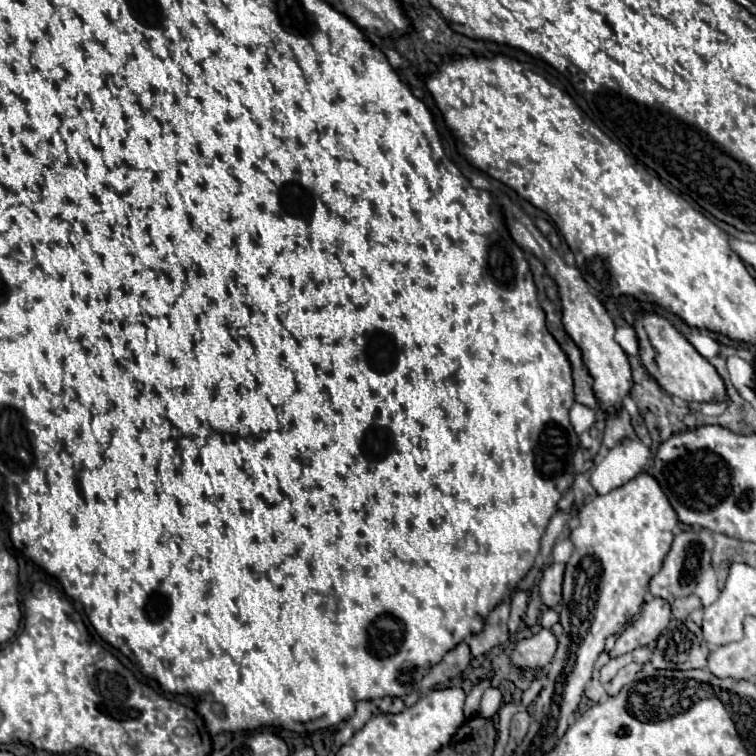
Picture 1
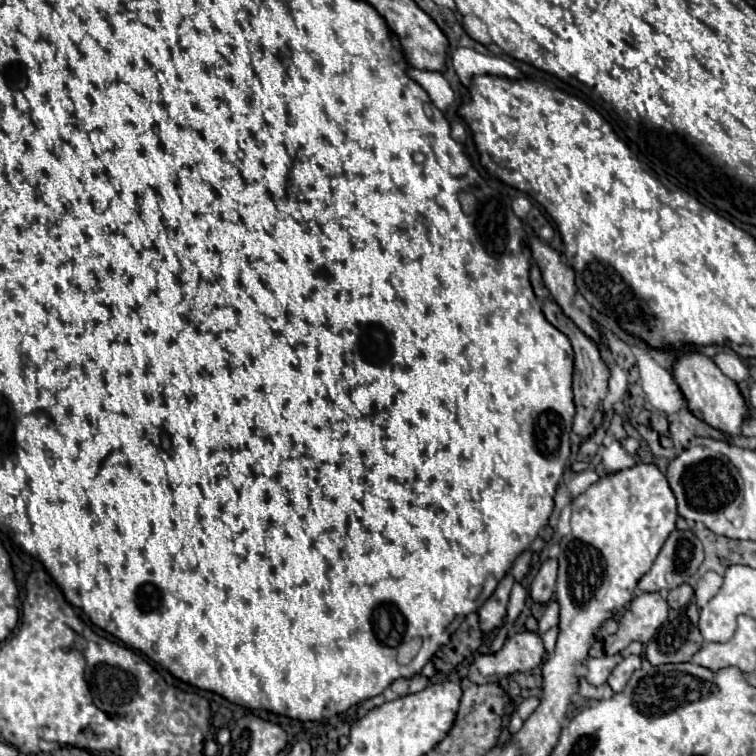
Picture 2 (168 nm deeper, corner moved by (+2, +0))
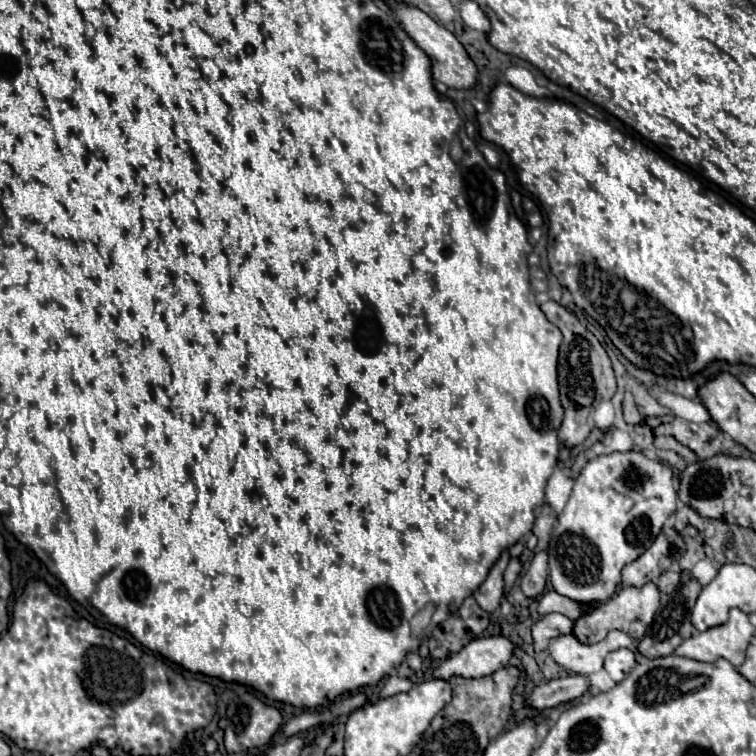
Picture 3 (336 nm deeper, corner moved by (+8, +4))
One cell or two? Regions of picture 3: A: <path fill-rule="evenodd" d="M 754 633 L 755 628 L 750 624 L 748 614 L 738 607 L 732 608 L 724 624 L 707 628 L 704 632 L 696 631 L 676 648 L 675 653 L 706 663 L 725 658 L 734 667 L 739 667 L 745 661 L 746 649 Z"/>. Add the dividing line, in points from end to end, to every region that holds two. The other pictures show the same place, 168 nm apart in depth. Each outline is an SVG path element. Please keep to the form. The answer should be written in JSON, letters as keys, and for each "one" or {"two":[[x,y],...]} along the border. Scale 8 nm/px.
{"A":"one"}

